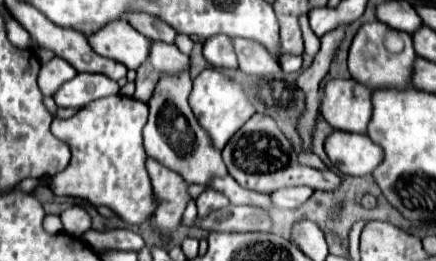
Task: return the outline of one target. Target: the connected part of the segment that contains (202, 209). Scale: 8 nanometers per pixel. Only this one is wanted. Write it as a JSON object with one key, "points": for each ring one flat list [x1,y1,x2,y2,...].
{"points":[[205,189,199,197,197,197,197,217,205,217,209,215,209,211,217,211,221,207,229,205,229,199,225,199,225,195,221,195,215,189]]}

